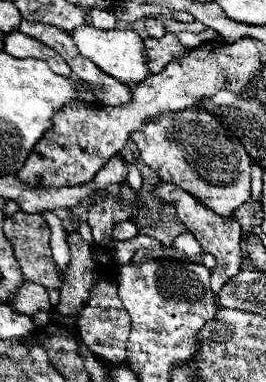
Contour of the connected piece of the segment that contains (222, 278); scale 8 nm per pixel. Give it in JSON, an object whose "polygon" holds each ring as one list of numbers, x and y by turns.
{"polygon":[[161,182,157,188,155,188,155,194,165,200,165,202,173,202,175,208,177,208,177,216,179,220,189,228,189,232,193,232,193,236,197,238,197,242,201,244,203,252,209,252,217,258,217,268,211,272,211,290,215,296,219,296,223,284,231,278,235,278,239,272,241,272,241,266,243,266,243,252,241,252,241,226,231,220,231,218,223,218,223,216,217,216,215,212,211,212,209,208,205,208,201,202,197,202,191,194,187,194,185,190,181,190,179,186,175,184,167,184,167,182]]}

